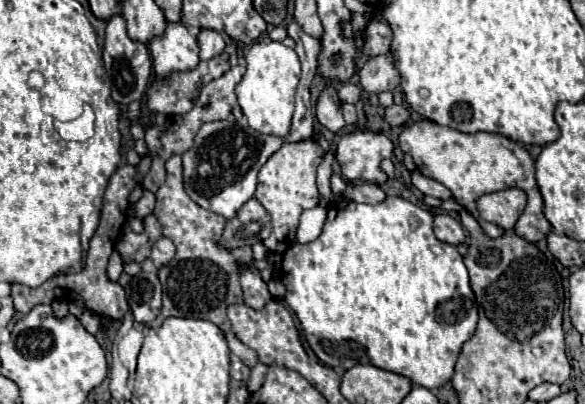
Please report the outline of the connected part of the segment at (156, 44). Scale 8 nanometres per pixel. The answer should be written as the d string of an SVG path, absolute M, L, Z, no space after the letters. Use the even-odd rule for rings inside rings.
M166 23L164 33L152 37L150 55L154 61L154 73L194 69L200 61L196 37L182 23Z

